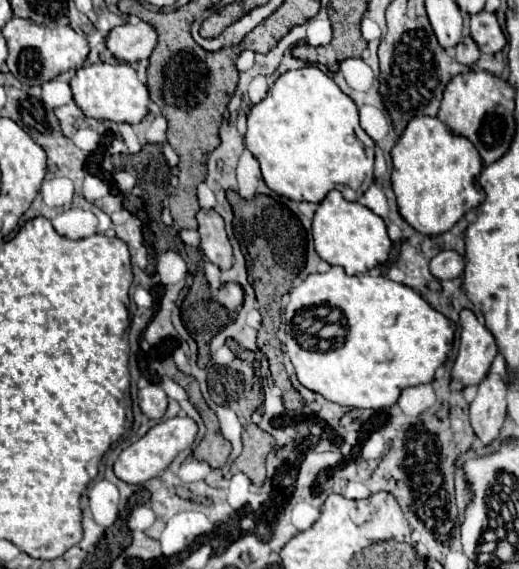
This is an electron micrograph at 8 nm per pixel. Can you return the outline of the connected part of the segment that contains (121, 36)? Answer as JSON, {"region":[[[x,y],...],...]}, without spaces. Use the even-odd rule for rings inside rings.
{"region":[[[139,21],[137,25],[119,25],[107,35],[107,49],[113,53],[117,61],[135,63],[141,59],[149,59],[153,47],[157,43],[155,29]]]}

